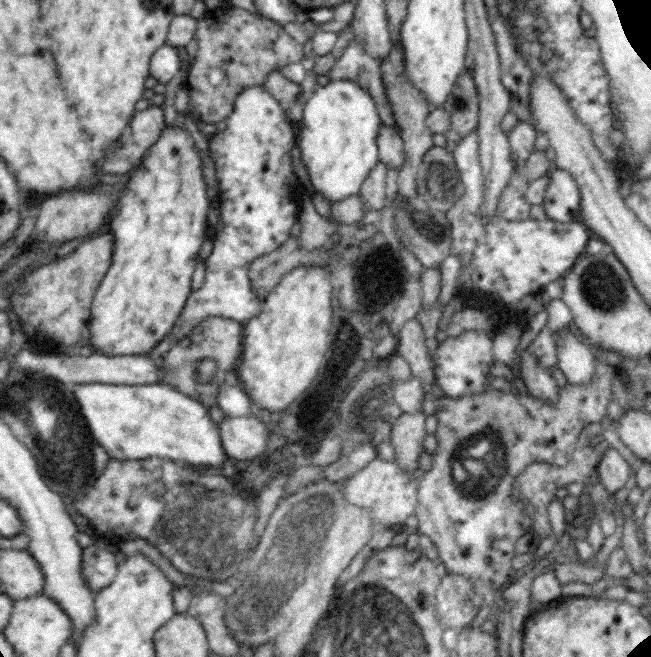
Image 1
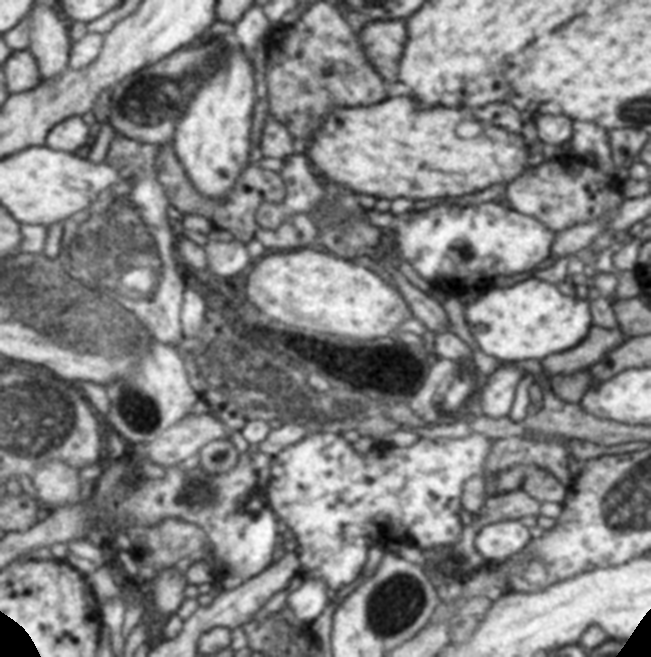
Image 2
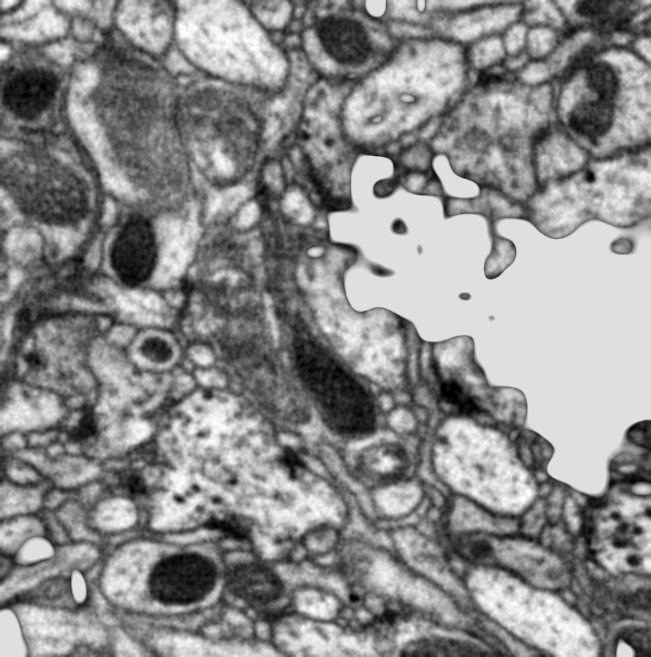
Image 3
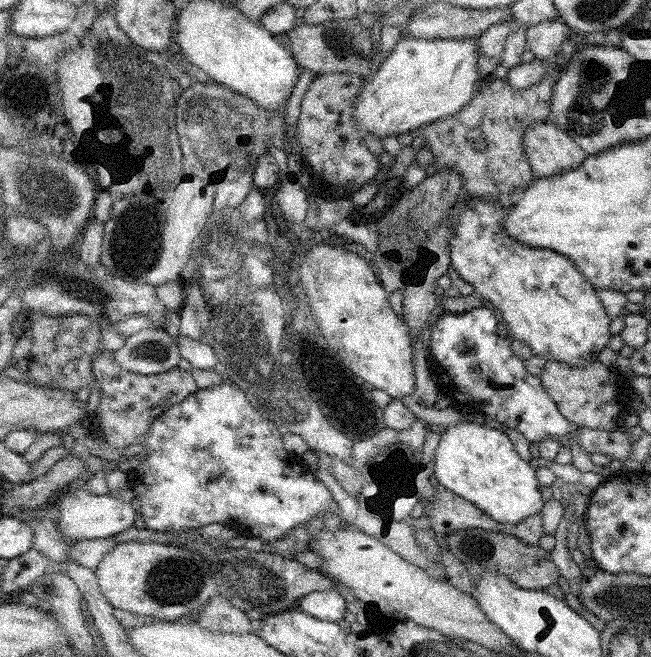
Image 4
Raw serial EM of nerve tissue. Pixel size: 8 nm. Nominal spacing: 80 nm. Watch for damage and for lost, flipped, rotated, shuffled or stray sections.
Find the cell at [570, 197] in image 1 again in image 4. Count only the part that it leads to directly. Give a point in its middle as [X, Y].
[330, 606]

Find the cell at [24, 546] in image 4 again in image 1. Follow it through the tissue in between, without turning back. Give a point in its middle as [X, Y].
[647, 438]

